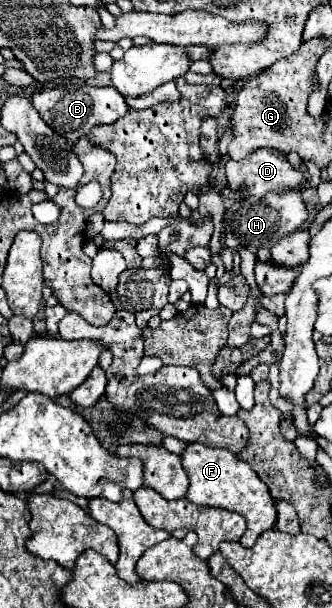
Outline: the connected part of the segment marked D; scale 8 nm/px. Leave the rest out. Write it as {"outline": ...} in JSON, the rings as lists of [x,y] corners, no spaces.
{"outline":[[[260,149],[256,153],[252,153],[250,157],[242,159],[242,161],[228,161],[226,163],[226,177],[228,177],[228,185],[230,189],[240,195],[240,197],[262,197],[264,193],[284,193],[284,191],[292,191],[292,189],[300,189],[308,179],[304,175],[304,171],[294,169],[286,155],[280,151],[272,151],[272,149]]]}

